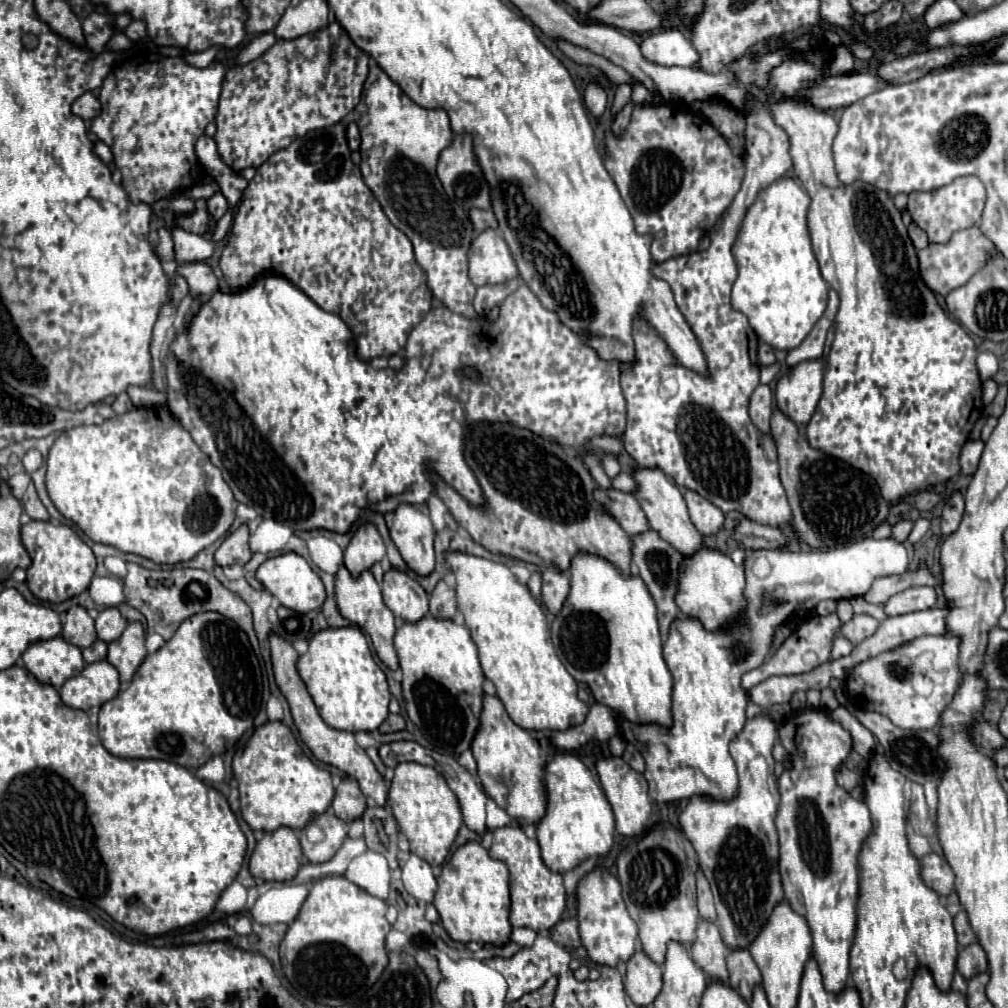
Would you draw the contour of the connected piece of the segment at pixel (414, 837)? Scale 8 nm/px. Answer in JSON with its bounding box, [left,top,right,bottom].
[389,763,463,867]

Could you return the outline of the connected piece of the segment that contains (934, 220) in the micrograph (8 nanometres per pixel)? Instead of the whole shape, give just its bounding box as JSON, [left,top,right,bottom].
[907,177,985,243]

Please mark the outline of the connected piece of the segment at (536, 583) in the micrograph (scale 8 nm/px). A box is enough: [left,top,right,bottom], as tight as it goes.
[527,573,543,605]

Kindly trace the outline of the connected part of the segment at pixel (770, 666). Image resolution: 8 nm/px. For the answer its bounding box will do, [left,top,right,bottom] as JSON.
[741,613,843,689]

